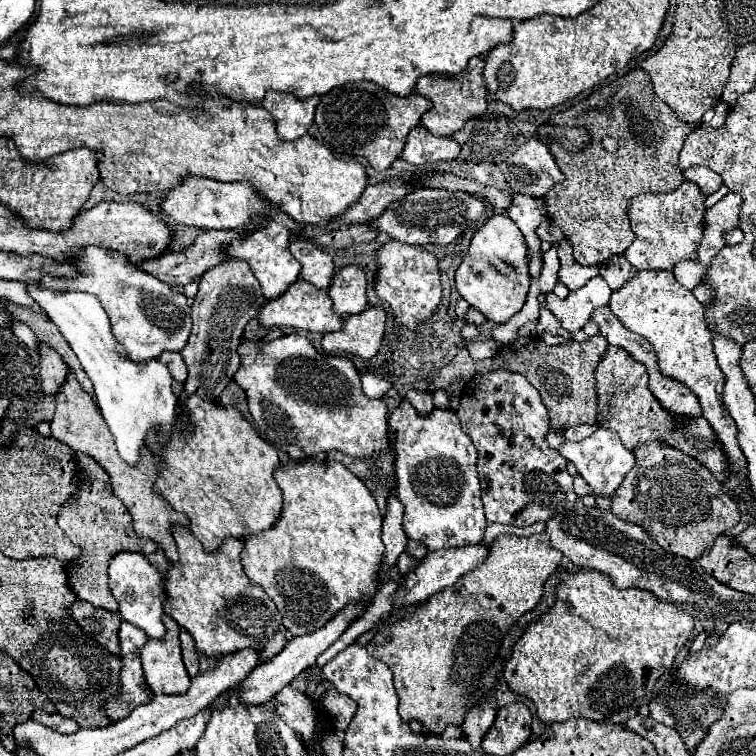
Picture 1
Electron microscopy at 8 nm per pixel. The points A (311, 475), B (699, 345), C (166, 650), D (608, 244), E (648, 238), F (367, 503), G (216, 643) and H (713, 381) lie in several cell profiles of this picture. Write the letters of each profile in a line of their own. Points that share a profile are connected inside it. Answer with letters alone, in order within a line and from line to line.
A F
B H
C
D
E
G

